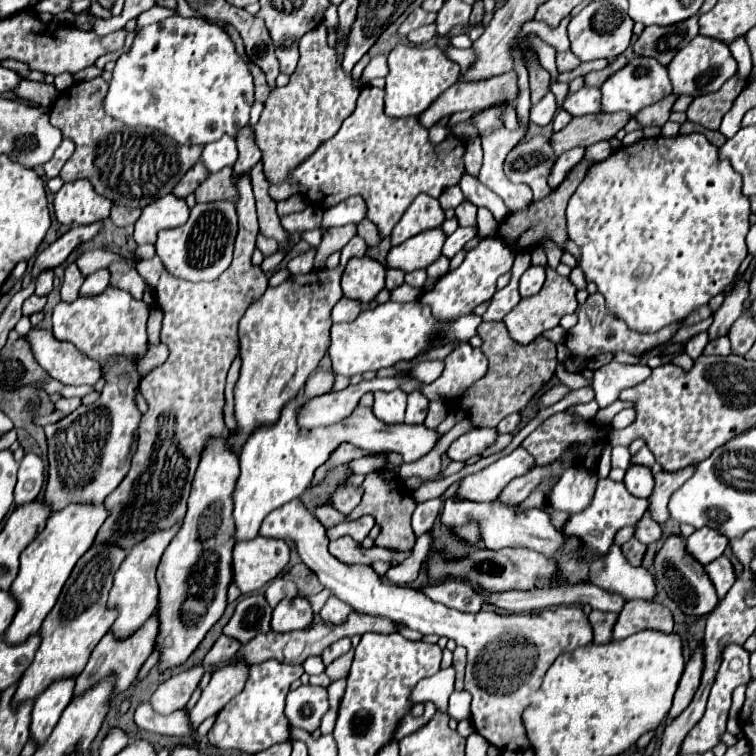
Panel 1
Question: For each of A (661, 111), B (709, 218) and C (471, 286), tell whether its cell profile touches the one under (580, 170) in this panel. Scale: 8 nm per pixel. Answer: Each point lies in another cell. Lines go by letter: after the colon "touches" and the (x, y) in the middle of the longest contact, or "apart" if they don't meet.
A: apart
B: touches (571, 197)
C: touches (505, 242)

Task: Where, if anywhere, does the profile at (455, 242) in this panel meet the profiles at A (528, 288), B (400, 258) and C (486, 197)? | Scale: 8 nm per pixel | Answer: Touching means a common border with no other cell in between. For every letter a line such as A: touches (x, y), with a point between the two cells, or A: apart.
A: apart
B: touches (443, 245)
C: apart

